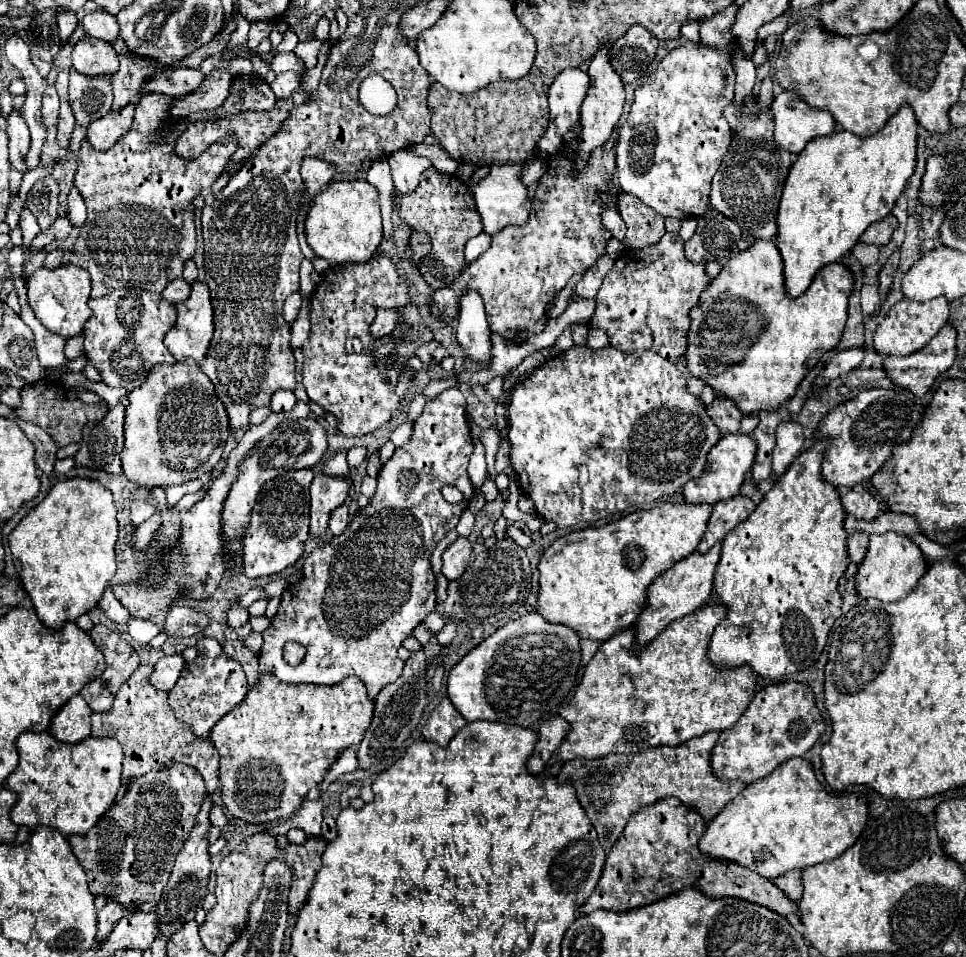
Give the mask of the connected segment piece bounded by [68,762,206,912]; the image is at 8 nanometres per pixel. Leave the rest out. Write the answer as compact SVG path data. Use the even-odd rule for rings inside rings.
M170 762L166 770L156 770L144 774L142 778L132 780L124 798L114 802L86 834L68 836L74 856L78 858L78 862L82 864L88 876L90 892L106 900L114 898L114 902L118 902L122 908L138 906L138 910L144 912L154 910L154 906L158 906L162 898L162 888L168 882L176 854L180 852L182 844L190 836L190 830L194 828L194 818L202 806L204 796L206 796L206 788L198 770L180 762Z

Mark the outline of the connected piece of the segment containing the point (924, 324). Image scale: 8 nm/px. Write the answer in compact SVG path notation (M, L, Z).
M902 298L890 308L886 318L878 324L874 332L874 348L878 354L884 356L892 356L892 354L908 356L914 350L926 346L930 338L934 338L940 332L940 328L946 324L948 316L950 316L950 304L946 302L946 298L932 298L930 302L914 302L910 298Z

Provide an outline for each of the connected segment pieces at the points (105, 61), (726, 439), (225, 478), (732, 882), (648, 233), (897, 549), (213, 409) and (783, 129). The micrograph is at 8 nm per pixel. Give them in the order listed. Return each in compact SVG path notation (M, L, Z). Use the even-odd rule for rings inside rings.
M84 36L74 44L72 66L86 76L114 74L118 70L118 56L110 42Z
M726 434L720 438L720 442L710 450L708 454L708 462L706 462L706 470L702 476L698 478L692 478L682 494L686 498L688 504L702 504L702 502L708 502L708 504L716 504L718 500L728 500L732 496L736 496L740 492L740 486L748 474L748 470L752 468L754 464L754 458L756 458L756 444L754 444L754 438L752 434Z
M270 414L266 422L254 426L250 424L236 448L228 456L228 464L224 472L214 480L212 488L206 492L206 496L194 504L194 506L182 515L182 534L174 550L164 556L162 564L156 568L150 568L150 576L142 582L132 582L124 586L114 586L114 596L122 602L124 608L134 618L150 618L156 612L164 610L168 604L172 604L178 596L186 598L208 598L216 586L220 584L220 578L224 574L224 546L222 546L222 502L226 500L226 494L230 492L230 486L234 484L234 478L238 478L238 466L242 458L248 454L248 450L264 436L268 436L280 422L288 418L286 414ZM186 588L186 590L184 590Z
M662 798L650 806L644 806L628 820L622 836L608 852L598 888L580 906L578 914L590 914L598 908L616 912L632 910L662 900L686 886L698 886L710 898L738 896L762 904L782 916L798 912L796 902L790 902L790 898L786 898L786 894L782 894L772 880L762 878L760 874L746 870L736 862L708 858L698 848L704 832L706 820L700 816L700 812L682 804L678 798Z
M618 194L618 212L628 226L624 246L644 248L656 244L664 236L664 218L650 206L638 202L632 194Z
M886 532L870 536L866 558L856 574L856 590L862 598L878 598L882 602L896 602L910 594L918 580L926 574L926 560L922 550L908 538L896 532Z
M186 358L186 362L174 362L174 364L162 364L162 366L154 366L154 370L148 374L146 382L132 390L128 394L128 408L126 408L126 422L124 422L124 450L122 450L122 470L126 474L126 478L130 478L130 482L134 484L140 484L140 486L172 486L172 484L184 484L188 480L194 480L194 478L200 478L202 474L214 470L214 466L218 464L220 460L220 454L222 454L222 448L230 436L230 428L228 428L228 416L226 416L226 410L222 406L222 402L216 398L216 392L214 392L214 386L212 382L208 380L208 376L200 370L200 366L196 362L190 362L190 358Z
M794 92L778 94L772 104L772 114L776 120L784 120L782 126L774 128L774 140L780 148L792 154L800 154L812 138L834 132L832 114L820 108L810 108ZM788 94L790 102L786 102Z

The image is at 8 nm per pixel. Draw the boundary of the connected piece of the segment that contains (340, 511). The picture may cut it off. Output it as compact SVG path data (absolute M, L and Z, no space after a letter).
M342 504L342 506L338 506L332 514L330 514L330 532L334 534L334 536L338 536L338 534L342 534L344 532L344 528L348 526L348 520L350 520L350 514L348 514L348 506L346 504Z

